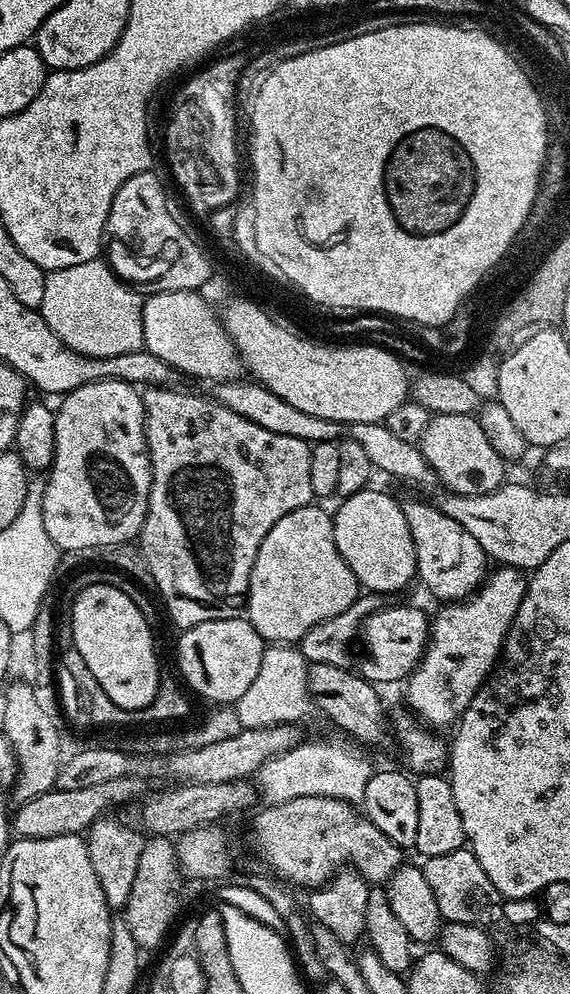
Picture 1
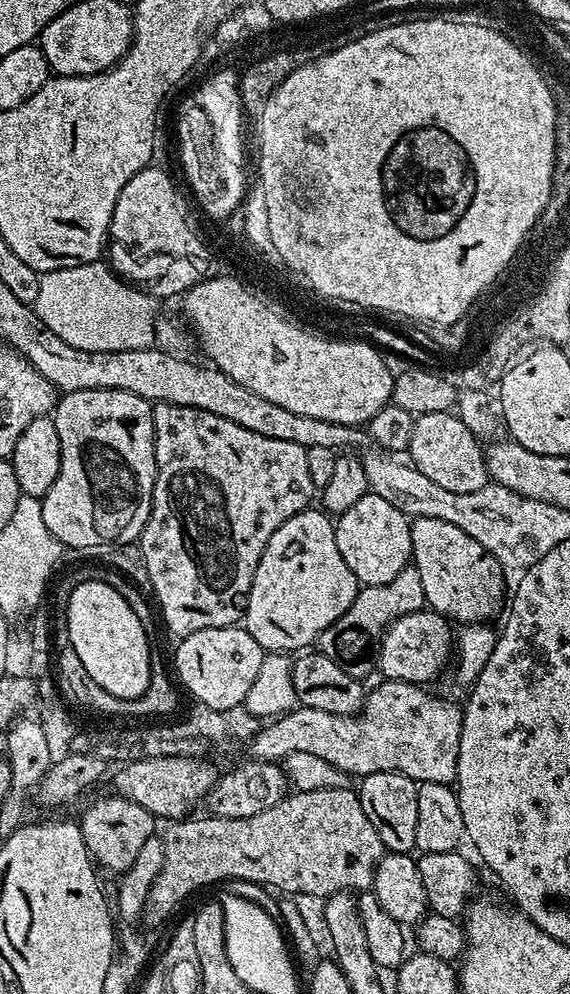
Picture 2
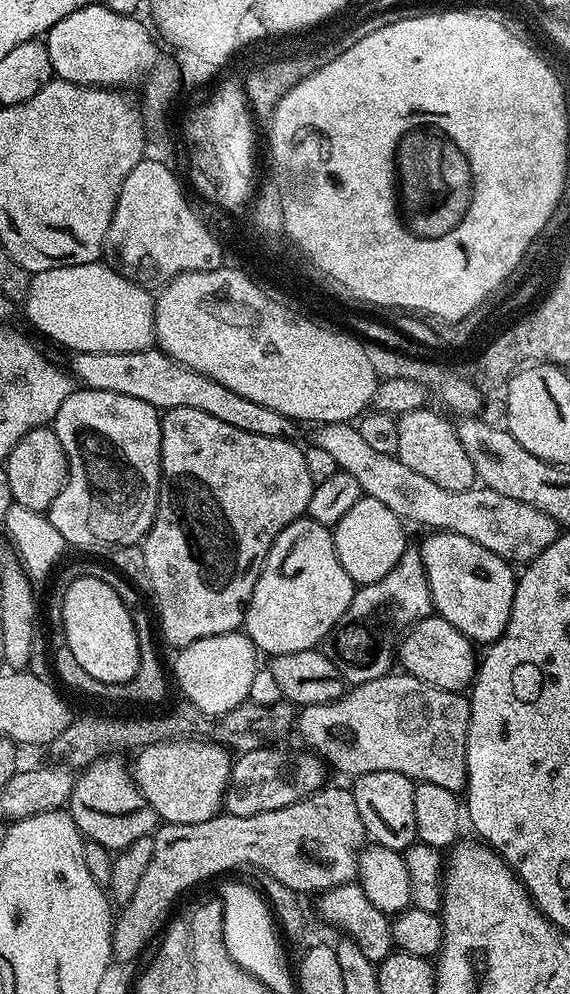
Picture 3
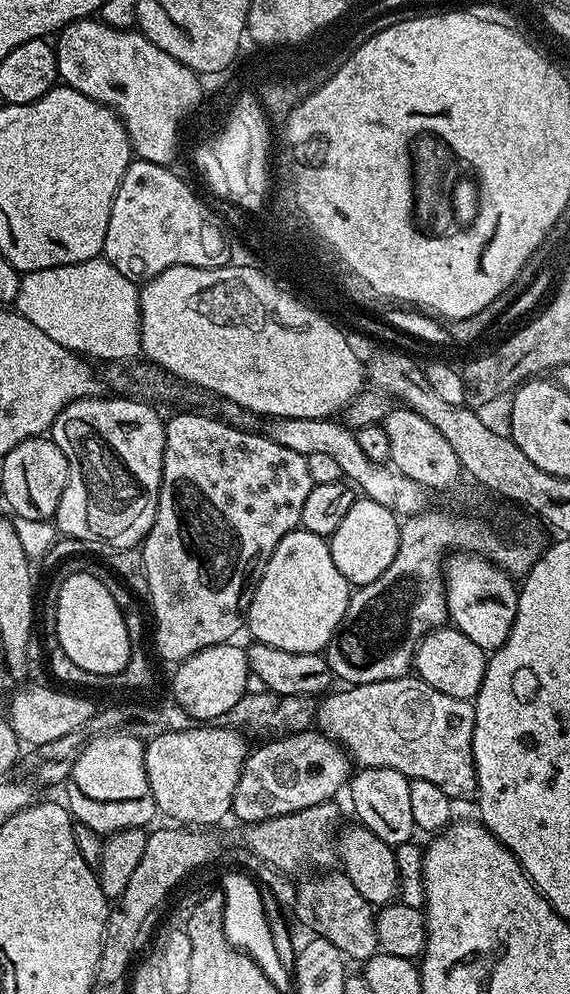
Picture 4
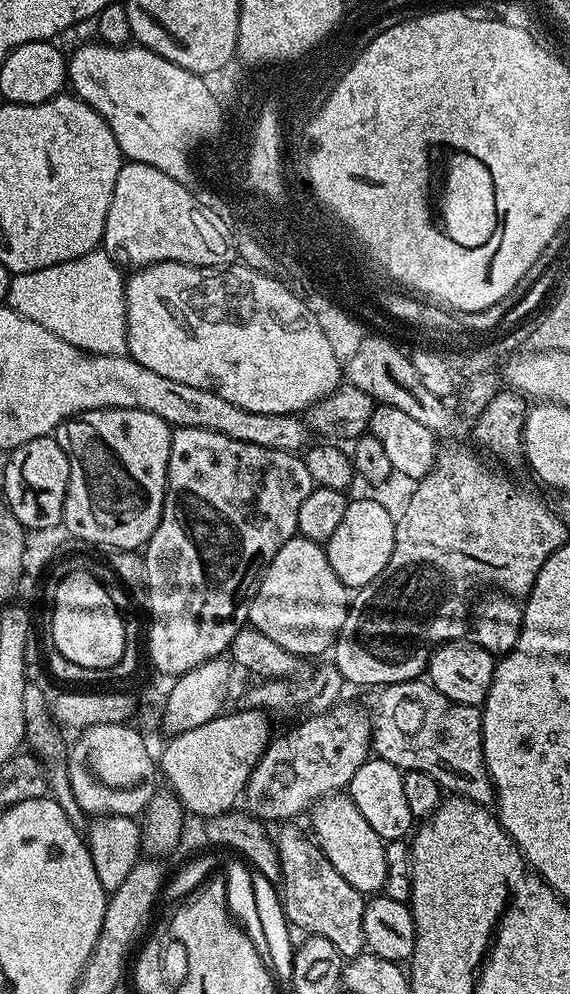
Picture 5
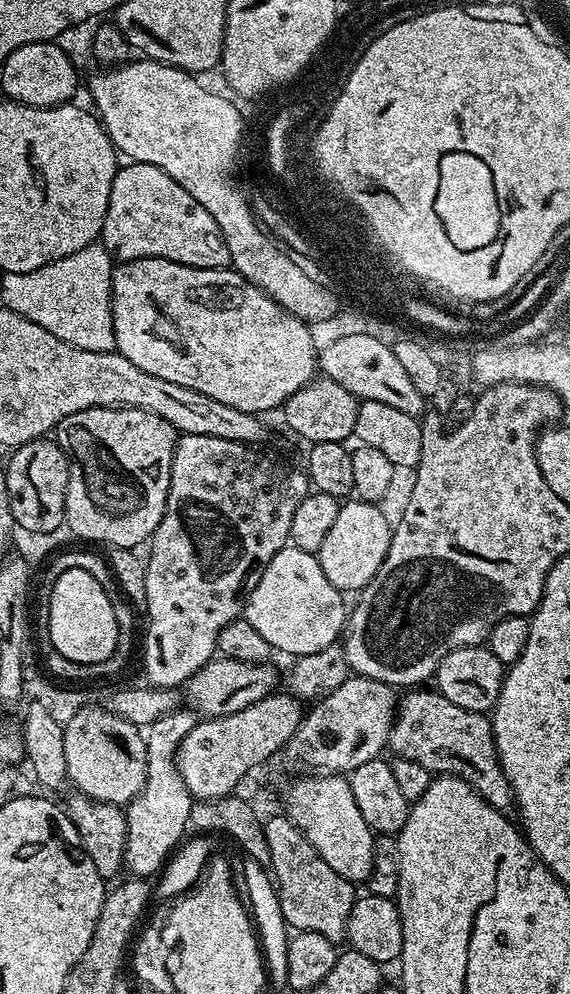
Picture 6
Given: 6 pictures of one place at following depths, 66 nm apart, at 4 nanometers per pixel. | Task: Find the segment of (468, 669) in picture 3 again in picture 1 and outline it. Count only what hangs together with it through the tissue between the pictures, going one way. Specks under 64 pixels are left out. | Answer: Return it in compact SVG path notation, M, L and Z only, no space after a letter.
M400 604L397 608L381 607L364 619L362 644L364 640L364 657L360 660L358 671L365 680L377 686L392 684L395 680L407 681L413 670L420 665L425 650L428 648L430 631L429 613L420 608L411 608Z

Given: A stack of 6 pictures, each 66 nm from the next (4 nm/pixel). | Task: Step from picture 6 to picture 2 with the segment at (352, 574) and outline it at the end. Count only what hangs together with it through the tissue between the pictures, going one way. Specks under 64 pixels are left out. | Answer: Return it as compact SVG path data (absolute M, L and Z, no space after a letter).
M371 494L358 498L358 502L350 506L350 510L339 513L335 526L338 554L346 558L346 566L350 566L350 570L356 575L361 585L385 584L393 578L398 578L398 574L402 574L402 570L409 567L412 558L412 525L409 517L394 506L390 506L386 498Z

